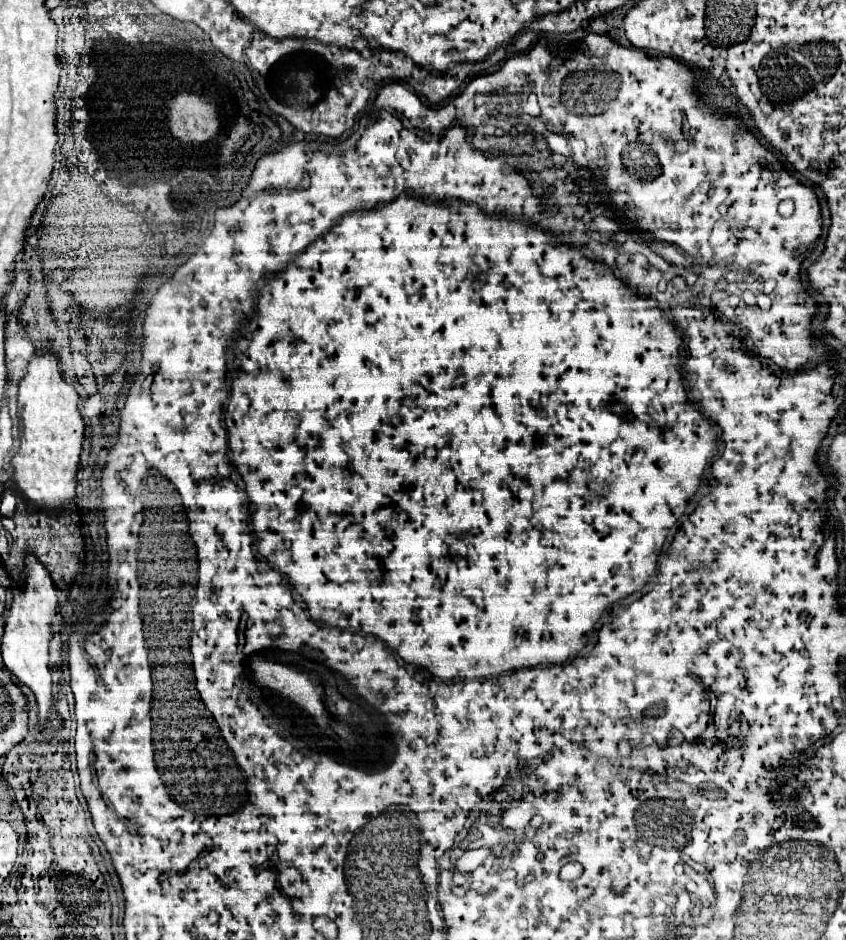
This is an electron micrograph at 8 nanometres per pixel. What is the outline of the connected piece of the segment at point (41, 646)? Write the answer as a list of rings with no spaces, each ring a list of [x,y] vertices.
[[[34,556],[26,560],[26,590],[14,596],[10,612],[6,616],[6,628],[2,638],[2,660],[6,668],[28,686],[38,702],[38,720],[44,726],[50,720],[52,712],[52,670],[48,666],[48,646],[52,638],[52,616],[58,608],[56,588],[44,566]]]

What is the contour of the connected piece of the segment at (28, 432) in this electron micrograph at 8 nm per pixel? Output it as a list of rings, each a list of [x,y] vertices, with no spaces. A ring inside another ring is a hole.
[[[36,352],[34,360],[28,364],[28,372],[20,382],[18,390],[18,418],[20,418],[20,450],[12,458],[14,466],[14,480],[18,488],[36,504],[46,506],[46,508],[60,508],[66,502],[72,502],[76,498],[76,474],[78,474],[78,464],[80,464],[80,454],[82,454],[82,444],[84,444],[84,420],[78,414],[78,392],[74,386],[66,384],[60,376],[58,370],[58,360],[52,352]]]

